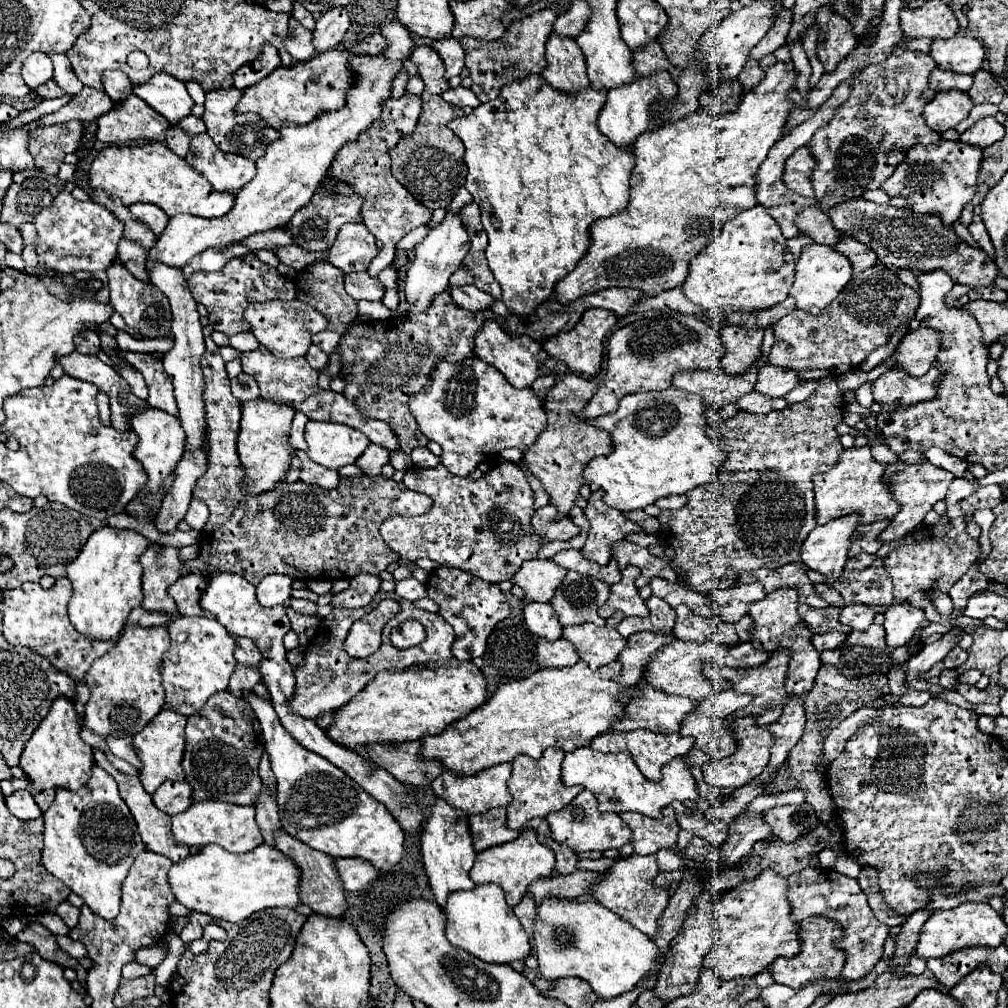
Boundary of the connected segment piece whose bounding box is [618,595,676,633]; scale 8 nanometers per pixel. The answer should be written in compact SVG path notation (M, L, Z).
M660 597L646 599L648 615L646 617L624 617L618 625L618 633L638 633L638 631L654 631L654 633L670 633L676 623L676 611L662 601Z

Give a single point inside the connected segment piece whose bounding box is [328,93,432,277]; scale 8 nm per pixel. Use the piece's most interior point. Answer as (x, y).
(389, 211)

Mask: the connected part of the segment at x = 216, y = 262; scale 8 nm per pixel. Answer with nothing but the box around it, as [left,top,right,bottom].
[184,245,251,277]

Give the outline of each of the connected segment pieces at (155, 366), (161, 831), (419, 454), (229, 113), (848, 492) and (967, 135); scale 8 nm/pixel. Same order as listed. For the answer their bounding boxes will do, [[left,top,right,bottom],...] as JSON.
[[126,353,178,417],[94,749,198,863],[410,447,440,467],[204,89,278,161],[812,447,898,525],[960,117,1004,147]]

